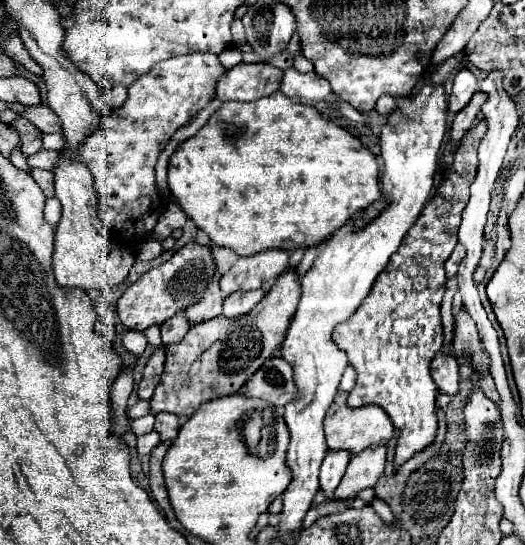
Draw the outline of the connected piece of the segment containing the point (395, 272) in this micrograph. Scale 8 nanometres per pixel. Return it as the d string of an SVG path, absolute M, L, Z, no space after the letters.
M481 120L465 134L455 152L455 162L445 170L435 196L423 208L387 268L377 276L369 296L333 334L333 342L347 354L349 364L357 372L357 384L347 404L351 408L367 404L383 408L393 426L401 432L395 448L395 468L401 468L411 456L431 446L437 436L437 386L429 374L429 364L443 344L439 306L447 282L445 260L457 244L461 212L469 200L469 186L477 172L477 144L485 132L487 122Z

